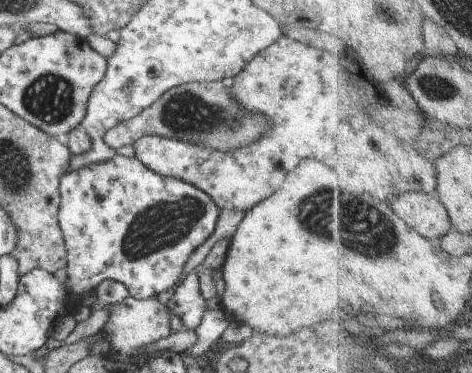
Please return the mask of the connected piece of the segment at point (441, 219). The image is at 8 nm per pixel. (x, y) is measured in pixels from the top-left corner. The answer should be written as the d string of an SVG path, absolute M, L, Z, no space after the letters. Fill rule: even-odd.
M406 192L394 195L390 207L426 239L440 239L454 230L449 211L436 193Z

